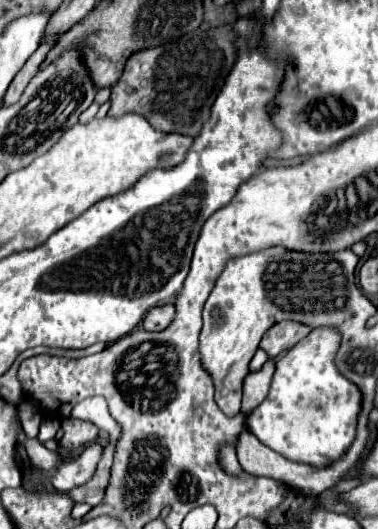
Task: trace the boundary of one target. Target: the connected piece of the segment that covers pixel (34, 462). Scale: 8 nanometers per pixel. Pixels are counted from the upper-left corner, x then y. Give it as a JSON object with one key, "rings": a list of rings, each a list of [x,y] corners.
{"rings":[[[23,430],[17,438],[19,438],[19,444],[23,444],[23,448],[27,450],[27,456],[29,456],[29,462],[33,468],[39,468],[43,472],[51,472],[51,470],[55,470],[55,466],[59,466],[59,462],[61,462],[59,452],[51,452],[39,440],[27,438]]]}

